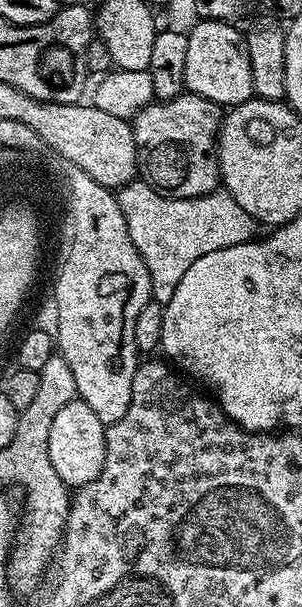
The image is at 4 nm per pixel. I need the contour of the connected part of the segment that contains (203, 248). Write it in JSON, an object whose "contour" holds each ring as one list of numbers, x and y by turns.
{"contour":[[134,181,120,188,116,197,123,221,127,221,127,233,131,233,131,241,135,249,139,249,143,265,147,265,152,302,162,305,171,301,175,285,183,281,183,273,187,273,199,257,207,257,207,253,215,253,215,249,231,249,231,245,251,243,259,230,253,215,224,189,203,197,173,199,170,195,161,195,144,181]]}

